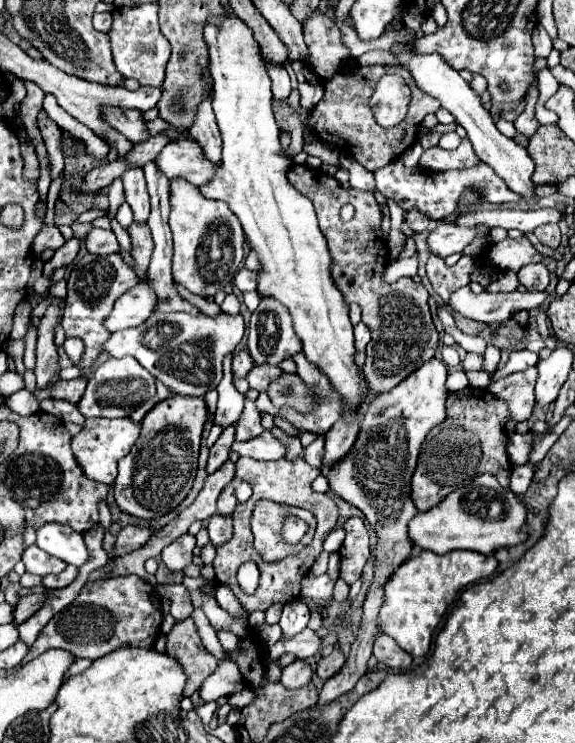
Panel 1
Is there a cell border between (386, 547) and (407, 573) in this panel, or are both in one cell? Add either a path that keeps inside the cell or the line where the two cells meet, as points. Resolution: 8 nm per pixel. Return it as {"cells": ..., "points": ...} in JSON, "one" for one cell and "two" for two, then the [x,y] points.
{"cells":"two","points":[[382,633],[379,611],[385,602],[385,585],[390,581],[393,573],[410,557]]}

